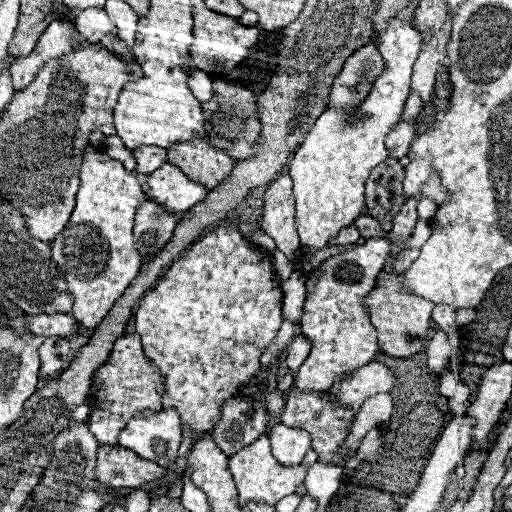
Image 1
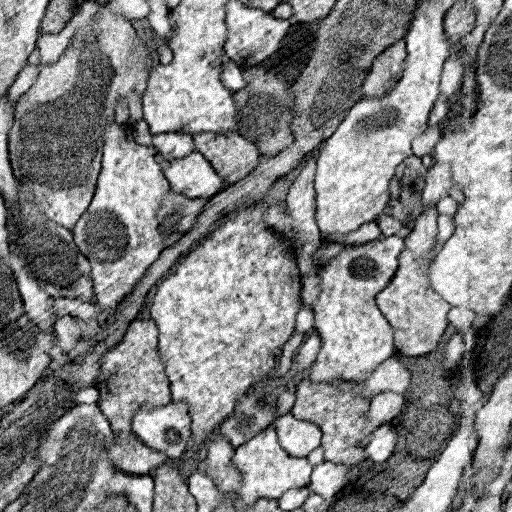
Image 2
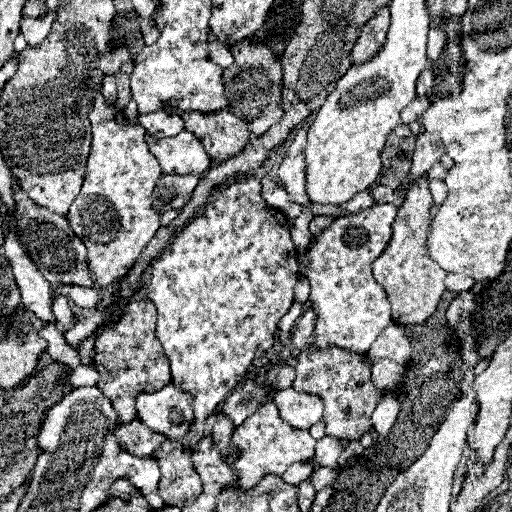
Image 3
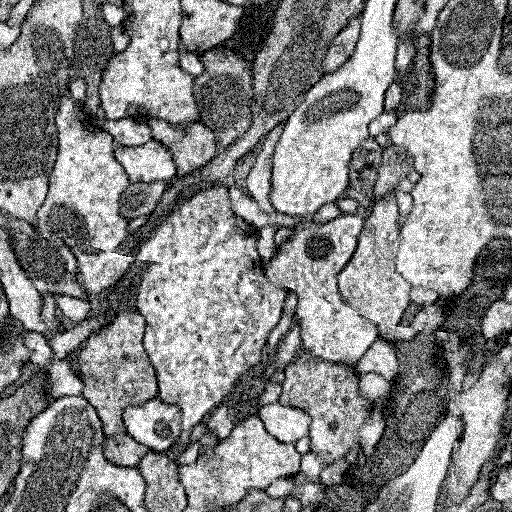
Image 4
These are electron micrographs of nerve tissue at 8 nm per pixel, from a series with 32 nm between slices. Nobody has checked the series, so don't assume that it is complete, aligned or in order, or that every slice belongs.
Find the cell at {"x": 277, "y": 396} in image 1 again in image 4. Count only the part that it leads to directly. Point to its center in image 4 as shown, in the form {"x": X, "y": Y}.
{"x": 271, "y": 394}

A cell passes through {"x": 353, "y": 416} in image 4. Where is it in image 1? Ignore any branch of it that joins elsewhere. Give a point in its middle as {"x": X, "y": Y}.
{"x": 328, "y": 424}

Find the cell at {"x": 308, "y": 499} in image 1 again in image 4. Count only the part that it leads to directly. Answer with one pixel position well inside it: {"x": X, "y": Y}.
{"x": 313, "y": 494}

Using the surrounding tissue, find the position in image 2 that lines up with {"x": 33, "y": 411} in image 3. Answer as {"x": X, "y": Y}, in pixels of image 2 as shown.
{"x": 31, "y": 425}

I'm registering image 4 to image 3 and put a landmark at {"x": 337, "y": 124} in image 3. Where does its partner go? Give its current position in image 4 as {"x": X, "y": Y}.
{"x": 304, "y": 135}

